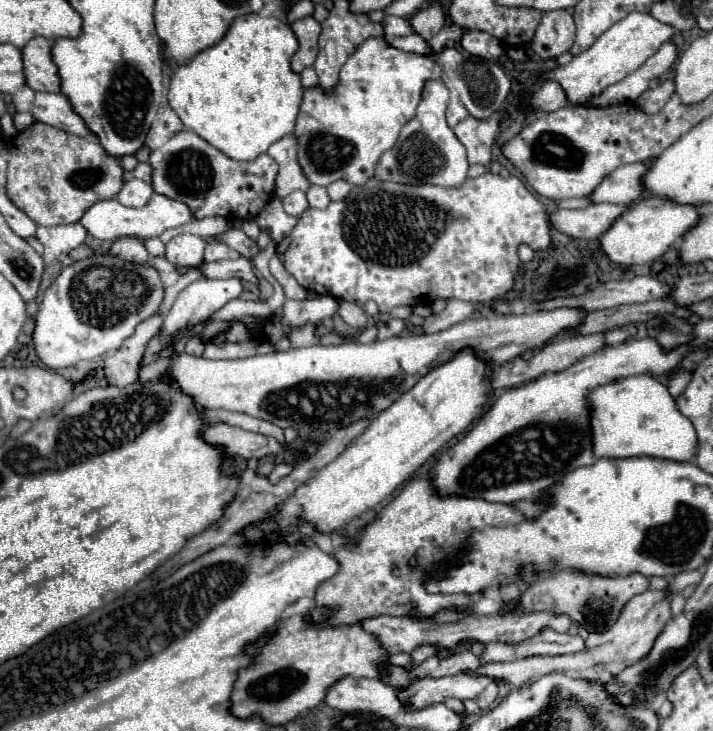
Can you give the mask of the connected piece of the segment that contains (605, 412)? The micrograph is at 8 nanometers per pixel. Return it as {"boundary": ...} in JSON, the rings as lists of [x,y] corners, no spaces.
{"boundary":[[[649,374],[619,378],[591,390],[587,394],[587,408],[595,458],[653,456],[689,462],[695,456],[697,434],[691,420],[677,410],[667,386]]]}

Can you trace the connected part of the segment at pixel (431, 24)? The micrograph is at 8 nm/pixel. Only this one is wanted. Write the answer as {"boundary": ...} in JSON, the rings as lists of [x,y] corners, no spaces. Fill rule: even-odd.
{"boundary":[[[431,4],[425,10],[419,10],[409,20],[415,34],[419,34],[425,42],[429,42],[443,26],[445,26],[445,12],[439,4]]]}

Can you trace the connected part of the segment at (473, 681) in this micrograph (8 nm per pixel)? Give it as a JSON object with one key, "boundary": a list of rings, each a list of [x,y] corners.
{"boundary":[[[455,674],[445,678],[423,678],[405,688],[405,698],[413,702],[413,706],[433,706],[433,702],[445,702],[447,698],[457,700],[475,700],[491,678],[479,676],[471,678],[467,674]]]}

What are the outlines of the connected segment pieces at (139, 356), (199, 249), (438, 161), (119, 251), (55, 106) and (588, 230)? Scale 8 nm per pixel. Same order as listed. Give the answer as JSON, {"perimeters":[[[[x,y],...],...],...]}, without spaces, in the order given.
{"perimeters":[[[[153,314],[151,318],[143,320],[137,326],[135,334],[131,338],[127,338],[125,344],[117,352],[105,356],[103,370],[105,370],[105,378],[107,378],[109,386],[125,388],[125,386],[139,380],[139,370],[143,364],[145,346],[157,334],[157,330],[161,328],[161,322],[163,322],[163,318],[159,314]]],[[[179,234],[167,244],[165,258],[181,266],[197,266],[203,262],[205,240],[193,234]]],[[[429,80],[425,84],[417,116],[403,126],[395,146],[381,156],[375,172],[379,180],[389,180],[399,184],[437,184],[451,188],[461,186],[465,182],[469,168],[465,146],[455,138],[453,130],[445,122],[447,102],[449,102],[449,90],[445,82]]],[[[119,238],[119,240],[115,240],[109,248],[109,254],[117,256],[121,260],[133,262],[133,264],[145,264],[147,258],[149,258],[145,246],[137,238]]],[[[37,92],[31,114],[37,122],[61,128],[65,132],[71,132],[77,136],[89,134],[89,130],[85,128],[85,122],[73,112],[69,100],[59,92]]],[[[591,204],[579,210],[557,210],[549,214],[549,222],[555,230],[575,240],[591,240],[599,238],[623,210],[625,206],[617,204]]]]}

